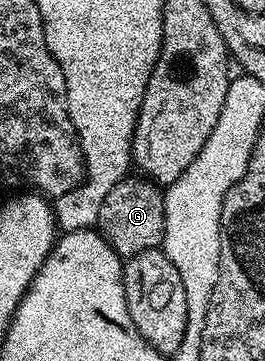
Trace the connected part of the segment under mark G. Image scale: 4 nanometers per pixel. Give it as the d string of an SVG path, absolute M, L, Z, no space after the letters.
M146 177L123 179L106 188L99 204L101 233L120 257L130 257L162 248L167 205L160 184Z

